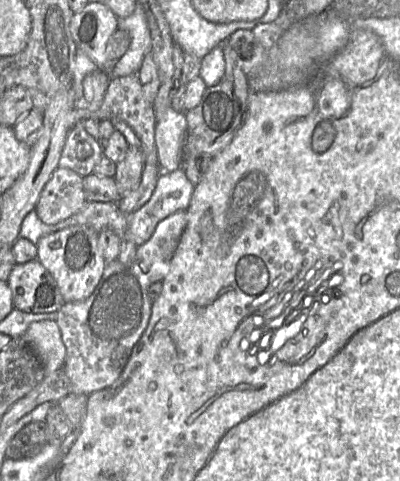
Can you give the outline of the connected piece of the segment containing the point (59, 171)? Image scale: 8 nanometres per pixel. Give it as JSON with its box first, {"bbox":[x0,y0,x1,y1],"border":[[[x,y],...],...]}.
{"bbox":[36,167,86,225],"border":[[[58,167],[41,192],[36,212],[42,222],[53,225],[76,214],[86,203],[83,177]]]}

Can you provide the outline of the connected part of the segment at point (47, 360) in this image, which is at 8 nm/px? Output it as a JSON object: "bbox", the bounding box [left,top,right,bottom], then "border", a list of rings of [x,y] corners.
{"bbox":[23,321,66,374],"border":[[[56,321],[32,322],[23,337],[40,359],[45,374],[64,368],[66,347]]]}

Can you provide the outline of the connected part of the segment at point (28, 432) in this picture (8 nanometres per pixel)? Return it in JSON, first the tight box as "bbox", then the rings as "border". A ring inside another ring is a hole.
{"bbox":[6,421,48,460],"border":[[[46,421],[32,422],[24,426],[6,448],[6,459],[21,460],[37,455],[48,443]]]}

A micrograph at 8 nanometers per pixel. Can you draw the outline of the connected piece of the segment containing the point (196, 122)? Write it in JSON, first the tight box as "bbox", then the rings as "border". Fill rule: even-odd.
{"bbox":[183,40,249,163],"border":[[[227,40],[221,44],[226,62],[225,74],[220,83],[207,87],[199,104],[186,111],[187,132],[183,146],[183,163],[202,154],[216,155],[233,140],[244,121],[249,94],[246,75],[236,63],[236,53]]]}

